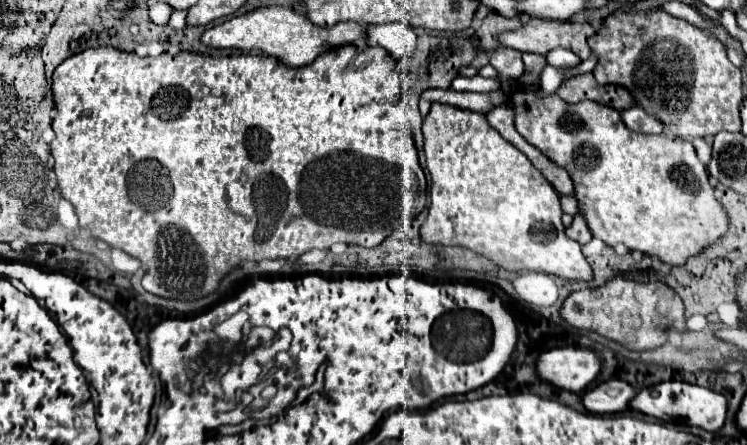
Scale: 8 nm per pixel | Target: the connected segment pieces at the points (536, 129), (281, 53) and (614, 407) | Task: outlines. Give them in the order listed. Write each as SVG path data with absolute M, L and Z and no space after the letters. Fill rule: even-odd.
M516 90L508 102L514 110L516 130L544 156L568 170L576 188L576 200L594 238L600 238L608 246L622 242L628 250L640 250L666 264L680 266L726 232L726 212L714 198L706 166L698 160L690 142L668 138L664 134L648 136L630 132L630 128L622 124L618 110L598 102L566 104L556 92L540 96L540 90Z
M264 6L264 8L254 8L246 14L234 16L230 20L226 20L224 24L204 30L200 40L204 46L212 46L212 48L238 48L238 50L246 50L246 52L260 50L268 56L278 56L286 64L306 66L322 52L326 52L334 46L354 44L356 40L362 40L364 34L366 34L366 26L356 24L356 22L338 22L332 28L324 28L324 26L312 24L310 20L306 20L300 12L296 12L292 8Z
M608 380L586 392L582 402L594 414L614 414L630 408L636 390L624 380Z

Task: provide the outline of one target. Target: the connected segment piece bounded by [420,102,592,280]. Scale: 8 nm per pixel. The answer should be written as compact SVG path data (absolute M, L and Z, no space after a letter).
M436 102L424 118L422 132L426 166L432 176L430 212L420 228L420 236L424 242L470 248L512 272L534 270L554 274L566 280L592 278L592 268L582 256L580 244L576 240L570 240L564 232L560 194L518 148L506 142L486 122L484 114Z

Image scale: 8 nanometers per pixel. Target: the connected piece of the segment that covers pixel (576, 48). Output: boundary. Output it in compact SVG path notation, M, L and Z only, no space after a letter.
M530 18L530 22L518 30L498 34L498 44L534 54L548 54L554 48L568 48L580 60L586 60L592 54L586 42L590 34L594 34L590 24Z

